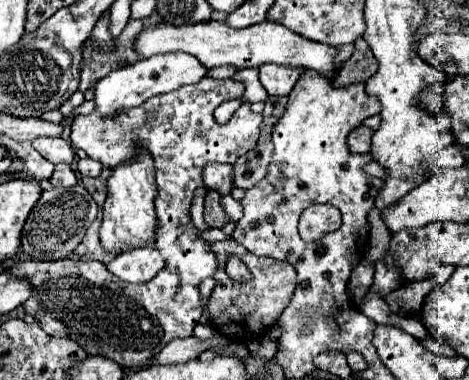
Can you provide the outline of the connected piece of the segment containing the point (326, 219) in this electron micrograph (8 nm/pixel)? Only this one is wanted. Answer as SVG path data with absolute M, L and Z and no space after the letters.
M311 205L299 219L299 235L303 241L319 241L323 235L337 230L342 223L340 211L331 205Z

